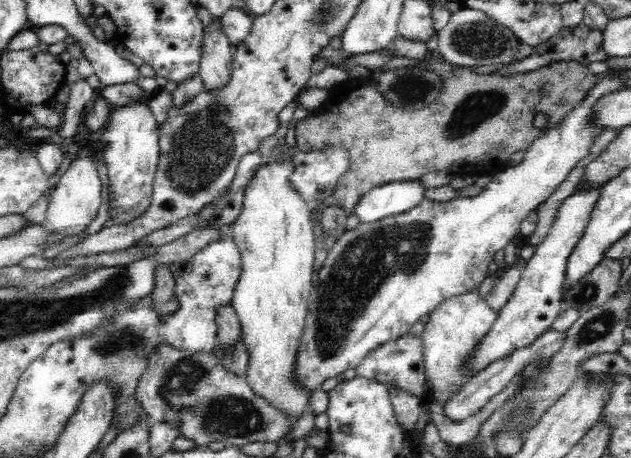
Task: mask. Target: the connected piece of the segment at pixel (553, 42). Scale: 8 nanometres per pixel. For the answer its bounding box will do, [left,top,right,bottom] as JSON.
[493,23,608,73]

